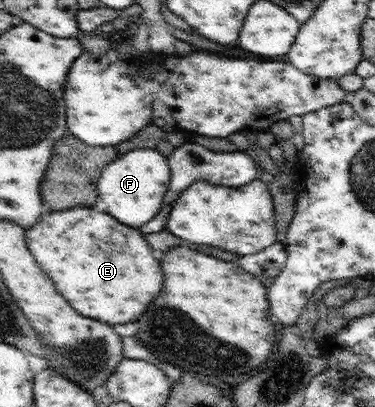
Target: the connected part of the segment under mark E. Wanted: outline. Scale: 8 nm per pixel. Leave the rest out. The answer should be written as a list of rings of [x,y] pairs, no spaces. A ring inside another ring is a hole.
[[[72,208],[52,212],[46,220],[41,217],[32,228],[26,230],[26,245],[38,264],[44,266],[46,274],[54,280],[60,294],[68,298],[68,302],[80,314],[106,324],[128,324],[138,320],[162,290],[162,266],[152,256],[152,248],[144,236],[136,228],[124,226],[110,214],[98,212],[96,208]]]

